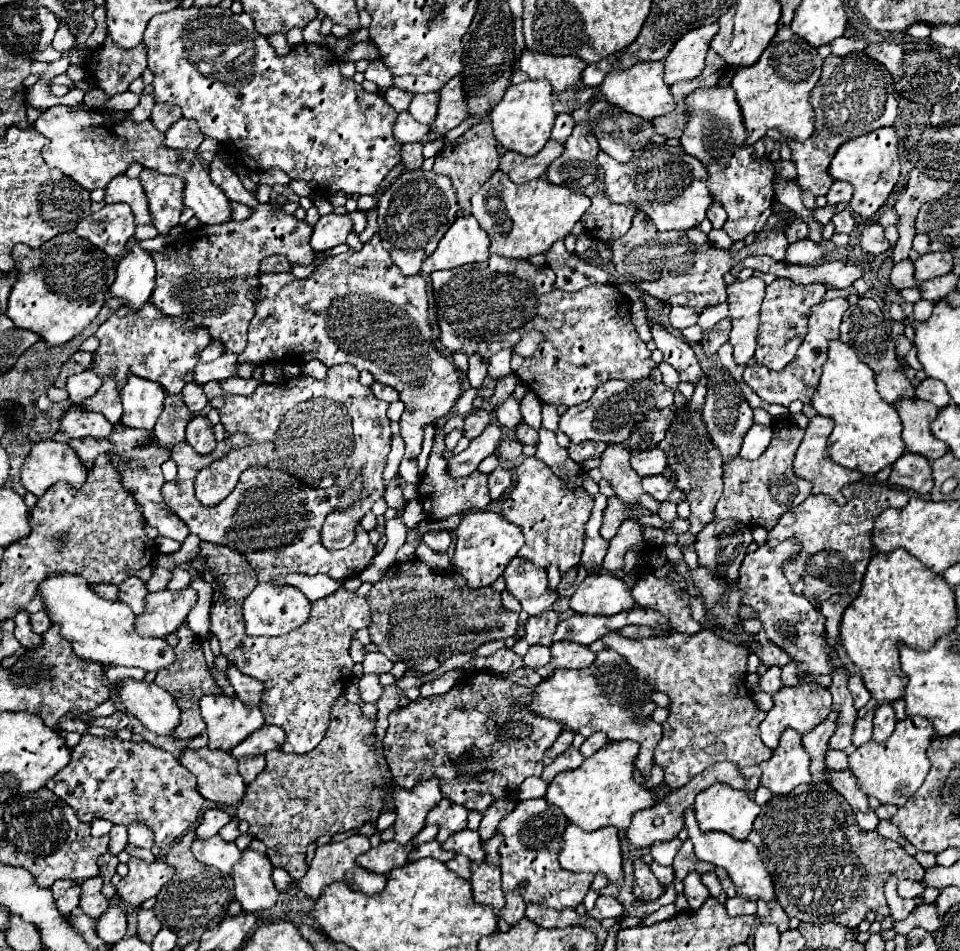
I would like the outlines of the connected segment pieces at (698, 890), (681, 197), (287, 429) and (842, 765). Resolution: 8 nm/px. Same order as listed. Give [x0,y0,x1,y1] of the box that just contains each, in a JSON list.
[[684,871,710,909],[598,143,712,231],[196,363,390,549],[824,749,848,769]]

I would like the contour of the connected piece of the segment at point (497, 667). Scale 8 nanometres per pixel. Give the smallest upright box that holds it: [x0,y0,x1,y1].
[476,649,523,674]

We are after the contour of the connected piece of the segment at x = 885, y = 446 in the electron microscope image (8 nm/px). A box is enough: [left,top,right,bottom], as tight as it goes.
[810,339,906,475]

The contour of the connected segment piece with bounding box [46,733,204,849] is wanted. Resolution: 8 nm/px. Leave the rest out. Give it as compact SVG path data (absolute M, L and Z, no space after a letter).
M84 735L80 743L72 749L70 763L60 769L48 783L46 787L60 799L64 799L76 815L80 815L82 821L90 823L92 819L110 819L116 825L130 825L134 821L146 821L154 833L156 833L156 847L166 849L170 847L176 839L180 839L188 827L198 819L204 797L198 793L196 787L196 777L182 767L182 763L172 755L162 749L156 749L148 743L134 743L134 741L122 741L118 737L114 739L104 739L104 737L94 737L94 735Z

